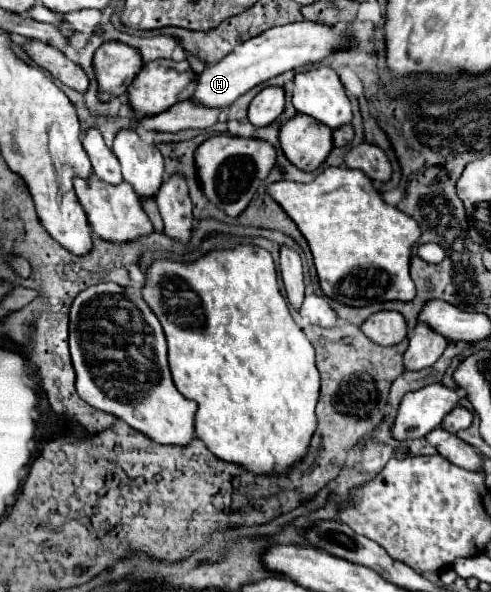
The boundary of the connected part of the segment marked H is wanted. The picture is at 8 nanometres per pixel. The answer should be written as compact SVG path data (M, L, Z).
M294 22L294 24L270 28L268 32L262 32L260 36L238 44L220 62L208 64L198 74L198 78L196 78L198 86L196 86L194 94L190 96L190 100L194 104L206 106L206 108L226 108L236 98L246 94L250 88L266 82L282 72L288 72L292 68L318 62L318 60L334 54L346 42L348 42L348 38L342 32L338 32L332 26L316 24L316 22Z

